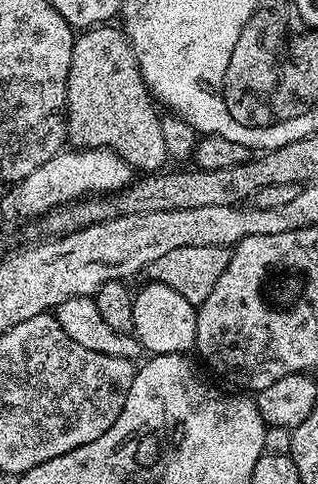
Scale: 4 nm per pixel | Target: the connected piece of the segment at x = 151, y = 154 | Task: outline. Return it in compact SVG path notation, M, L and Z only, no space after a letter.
M100 25L84 30L73 45L73 61L67 82L67 138L72 148L107 148L119 154L139 173L155 173L169 159L161 133L161 115L155 112L156 100L148 91L135 50L118 26Z

